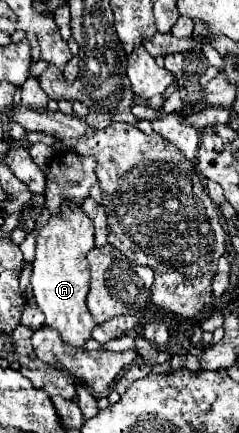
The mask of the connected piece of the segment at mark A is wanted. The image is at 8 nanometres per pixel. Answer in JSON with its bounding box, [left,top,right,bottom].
[31,203,97,349]

